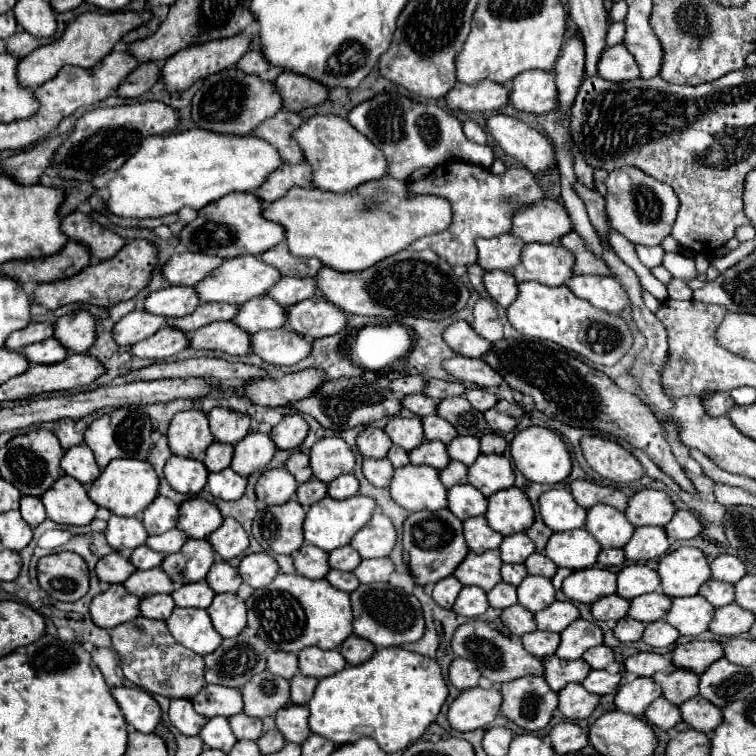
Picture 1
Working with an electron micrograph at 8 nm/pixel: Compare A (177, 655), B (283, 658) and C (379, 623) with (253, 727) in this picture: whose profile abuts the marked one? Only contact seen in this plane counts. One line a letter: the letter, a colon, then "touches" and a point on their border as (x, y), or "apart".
A: apart
B: apart
C: apart

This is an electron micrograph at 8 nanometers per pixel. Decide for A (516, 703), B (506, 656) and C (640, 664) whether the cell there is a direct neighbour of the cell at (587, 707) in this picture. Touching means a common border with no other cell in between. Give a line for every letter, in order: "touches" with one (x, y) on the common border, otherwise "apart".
A: touches (558, 701)
B: apart
C: apart

